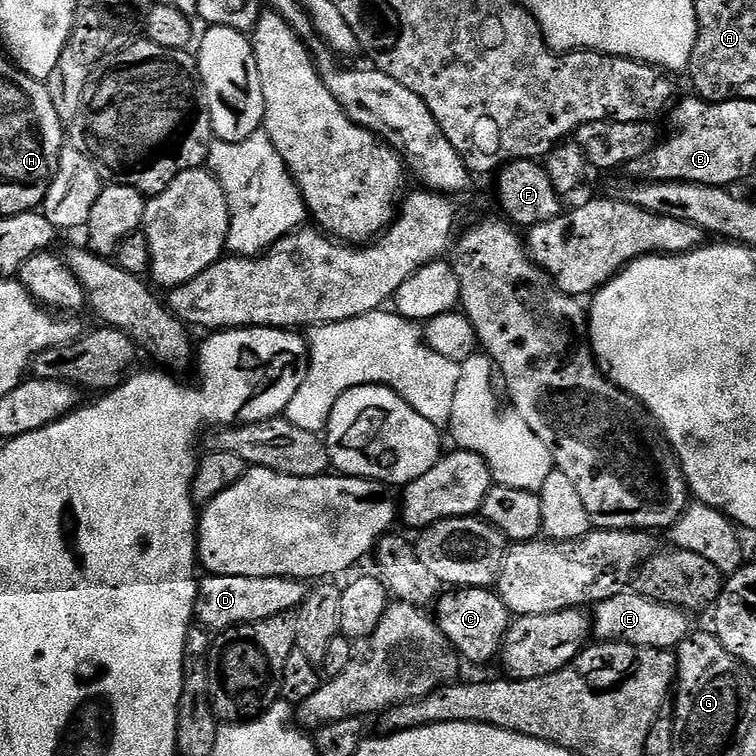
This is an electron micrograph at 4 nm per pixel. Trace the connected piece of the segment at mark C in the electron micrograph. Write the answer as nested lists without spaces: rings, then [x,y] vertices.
[[[462,588],[445,591],[437,599],[434,619],[444,637],[467,663],[469,660],[472,664],[488,664],[495,656],[497,659],[501,655],[510,613],[500,595],[492,588]]]

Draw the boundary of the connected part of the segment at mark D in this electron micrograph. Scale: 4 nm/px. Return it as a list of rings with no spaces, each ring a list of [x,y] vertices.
[[[208,574],[199,581],[196,590],[196,614],[194,620],[199,627],[208,629],[209,633],[227,632],[229,628],[236,628],[240,624],[257,624],[275,616],[295,613],[300,605],[303,604],[304,599],[308,597],[309,591],[309,585],[305,581],[291,580],[285,576],[238,578],[237,576],[214,576]]]

